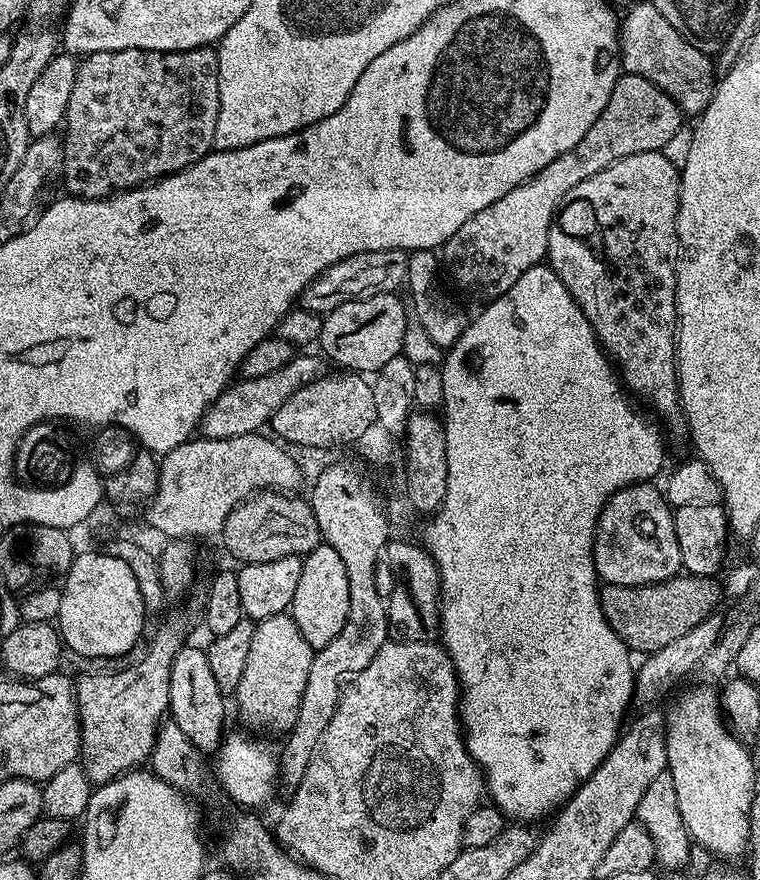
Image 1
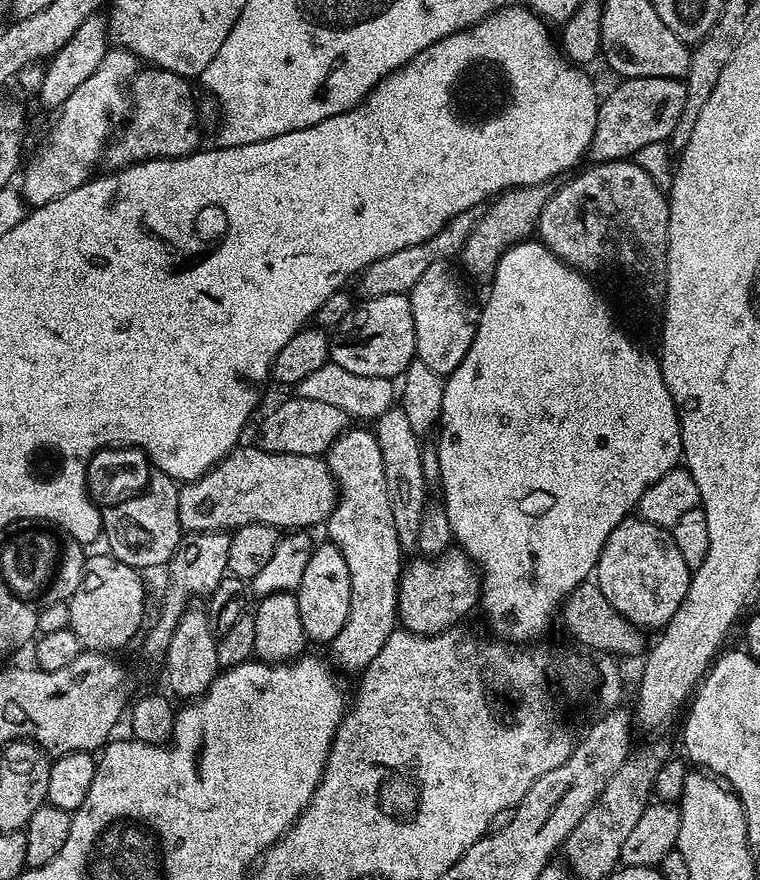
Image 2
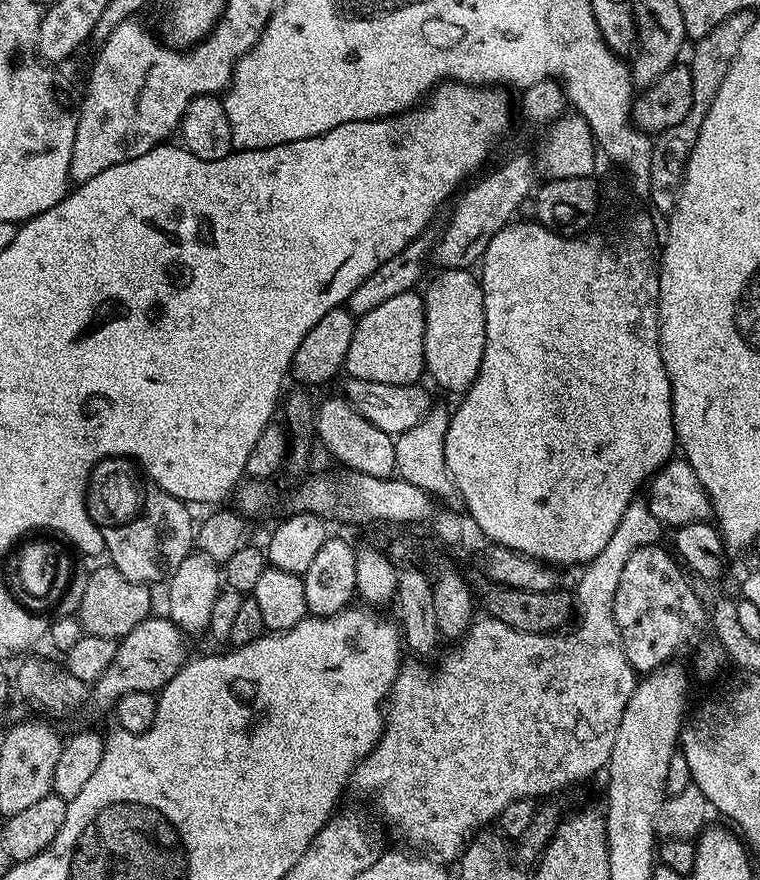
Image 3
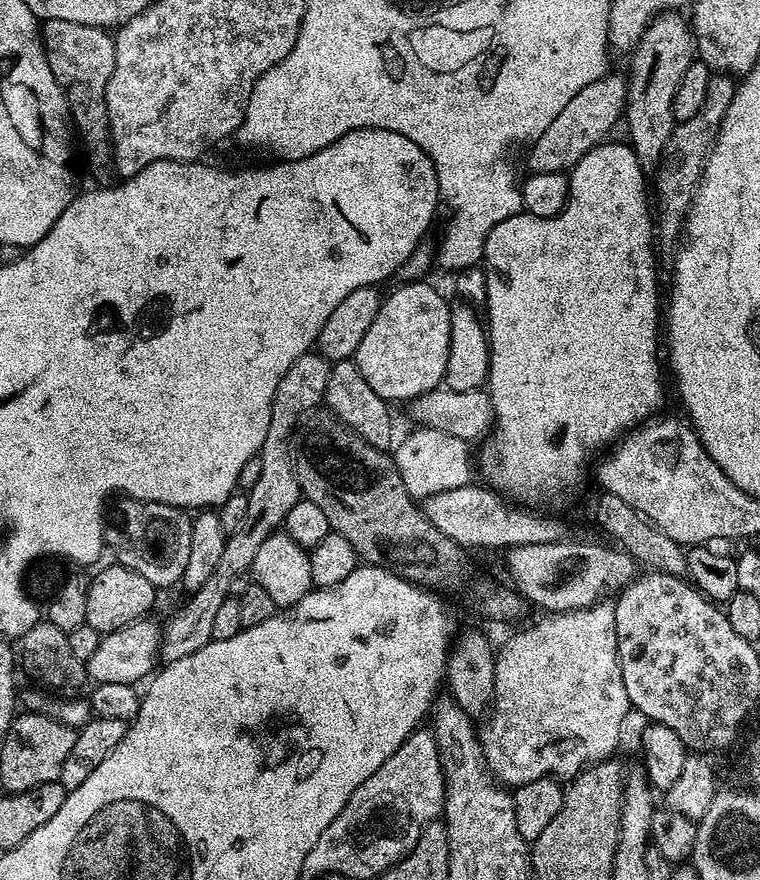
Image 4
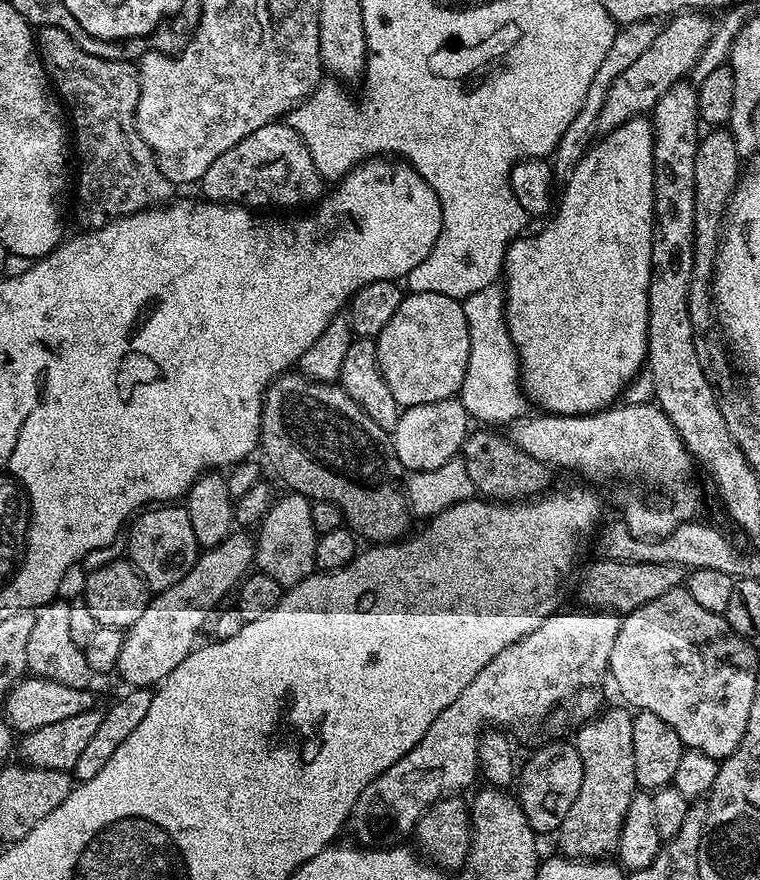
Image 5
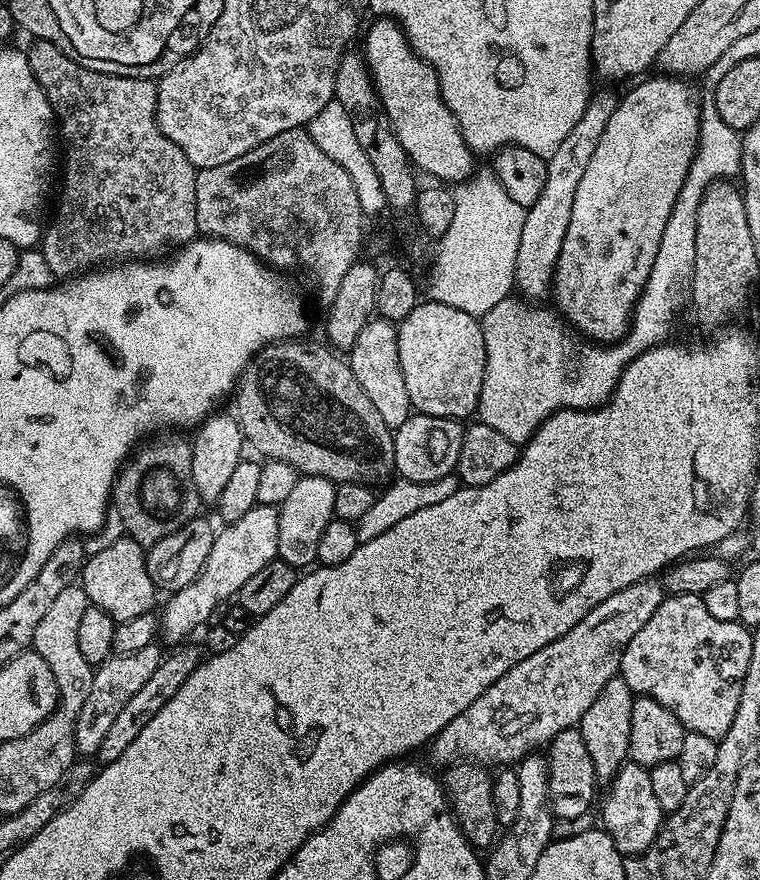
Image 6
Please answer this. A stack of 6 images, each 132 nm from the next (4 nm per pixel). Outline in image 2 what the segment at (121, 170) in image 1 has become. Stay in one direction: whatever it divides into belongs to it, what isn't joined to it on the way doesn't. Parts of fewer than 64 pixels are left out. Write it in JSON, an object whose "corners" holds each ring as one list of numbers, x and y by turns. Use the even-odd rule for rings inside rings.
{"corners":[[148,66,137,71,130,85,130,115,127,117,128,129,120,136,120,152,125,161,173,160,179,156,188,156,201,147,200,128,196,125,196,100,192,97,189,77,179,76,165,69]]}

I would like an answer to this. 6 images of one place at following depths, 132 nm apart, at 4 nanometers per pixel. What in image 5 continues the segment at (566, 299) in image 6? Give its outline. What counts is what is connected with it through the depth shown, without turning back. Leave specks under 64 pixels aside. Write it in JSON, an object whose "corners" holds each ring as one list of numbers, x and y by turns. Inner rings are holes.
{"corners":[[651,119,631,120,618,126,613,132,607,133,597,144,595,141,584,153,583,158,576,163,567,180,564,197,561,200,559,197,554,215,547,221,549,224,537,236,524,234,508,245,508,252,504,256,502,287,505,320,516,348,520,382,525,396,533,405,536,403,540,407,537,409,553,416,586,418,592,412,603,412,605,408,613,407,621,399,619,396,623,394,624,387,635,378,639,368,641,371,645,367,648,355,648,287,652,269,652,219,654,218,654,138]]}

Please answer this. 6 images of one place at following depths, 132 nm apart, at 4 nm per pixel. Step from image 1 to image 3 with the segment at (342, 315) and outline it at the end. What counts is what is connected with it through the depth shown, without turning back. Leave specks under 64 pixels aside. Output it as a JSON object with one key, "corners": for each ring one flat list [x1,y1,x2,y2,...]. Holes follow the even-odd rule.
{"corners":[[413,290,395,295,387,299,382,306,359,317,354,330,354,338,350,338,350,350,346,350,346,362,343,371,348,376,362,378,366,382,390,382,391,384,414,384,425,375,423,356,423,335,426,334,426,318,424,317,424,297]]}

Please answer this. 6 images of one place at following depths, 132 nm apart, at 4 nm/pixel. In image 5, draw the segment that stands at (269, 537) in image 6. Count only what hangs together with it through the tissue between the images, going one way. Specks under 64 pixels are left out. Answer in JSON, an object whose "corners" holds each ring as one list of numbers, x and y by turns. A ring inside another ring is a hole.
{"corners":[[233,531,217,548,201,551,191,570,165,592,155,593,149,599,146,610,142,610,138,622,127,628,122,642,122,654,118,654,116,672,128,686,158,686,174,670,174,666,182,663,193,648,197,647,196,635,207,620,209,623,219,599,233,591,253,567,256,545,253,537,244,532,247,531]]}

